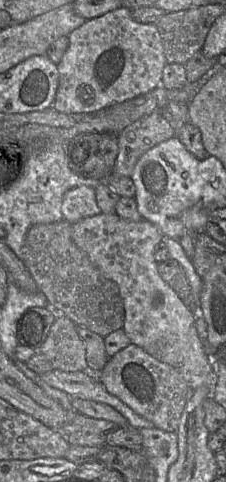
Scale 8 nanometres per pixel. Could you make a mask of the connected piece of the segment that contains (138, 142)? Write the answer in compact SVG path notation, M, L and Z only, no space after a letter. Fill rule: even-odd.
M155 111L127 126L118 134L119 152L112 174L131 177L143 154L174 136L174 129L161 111Z

